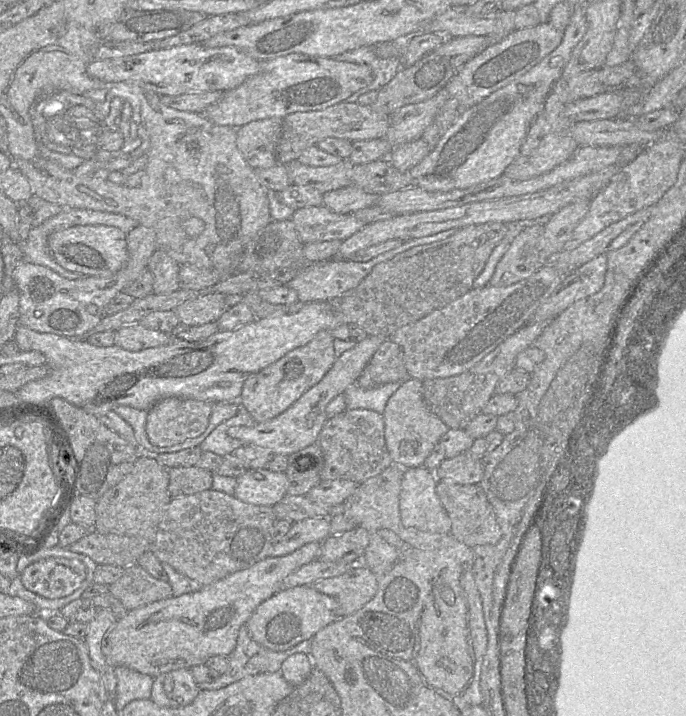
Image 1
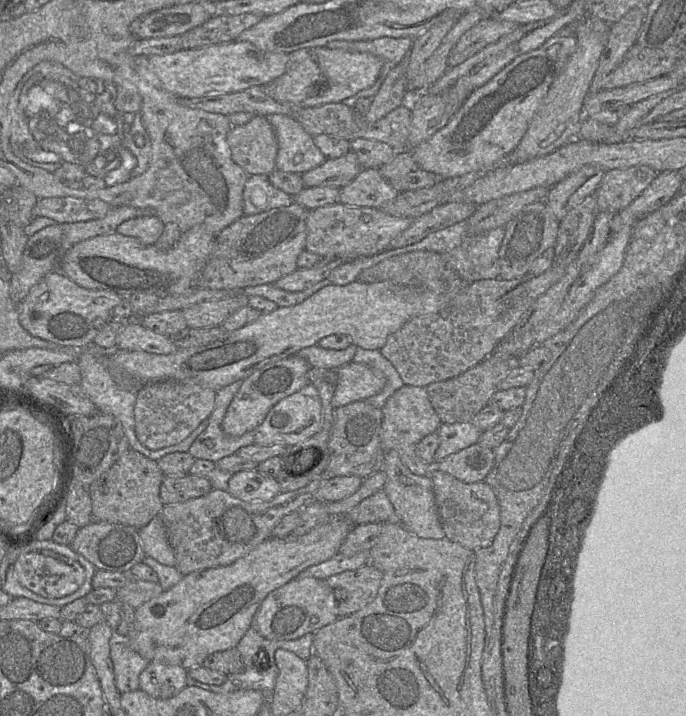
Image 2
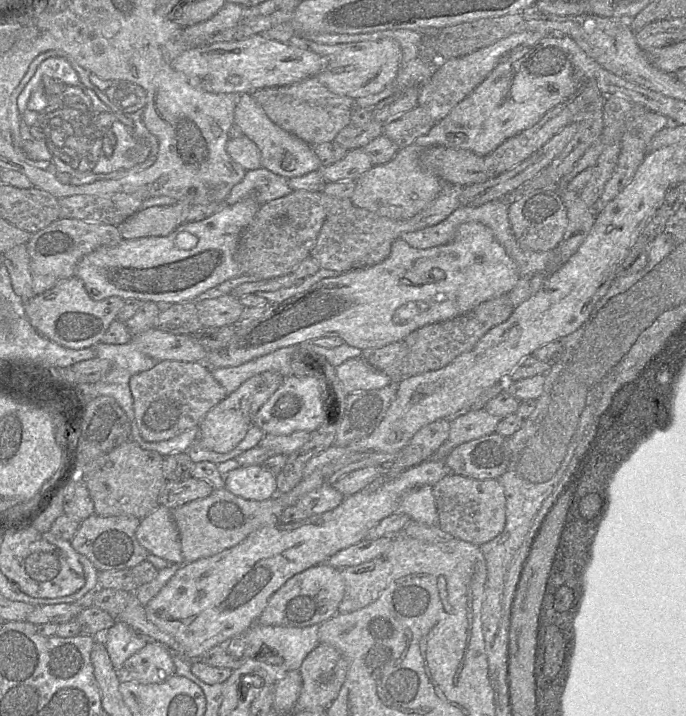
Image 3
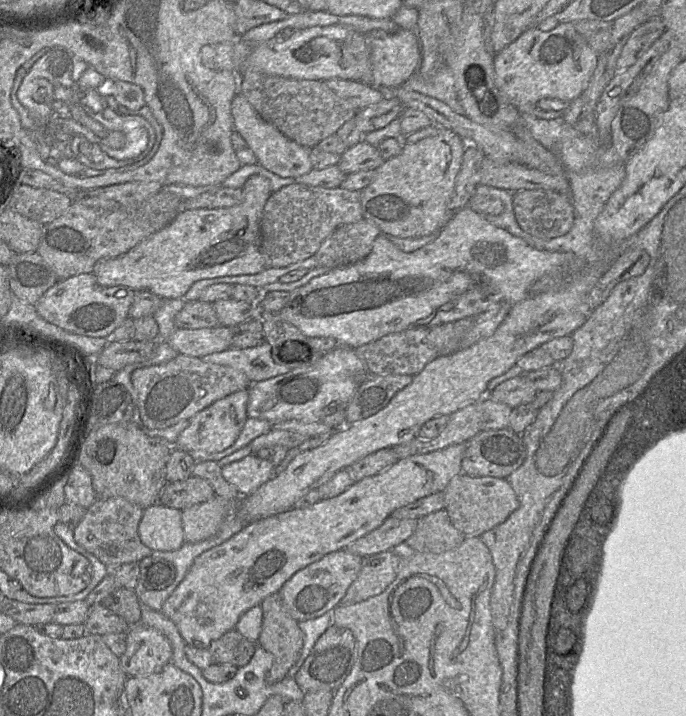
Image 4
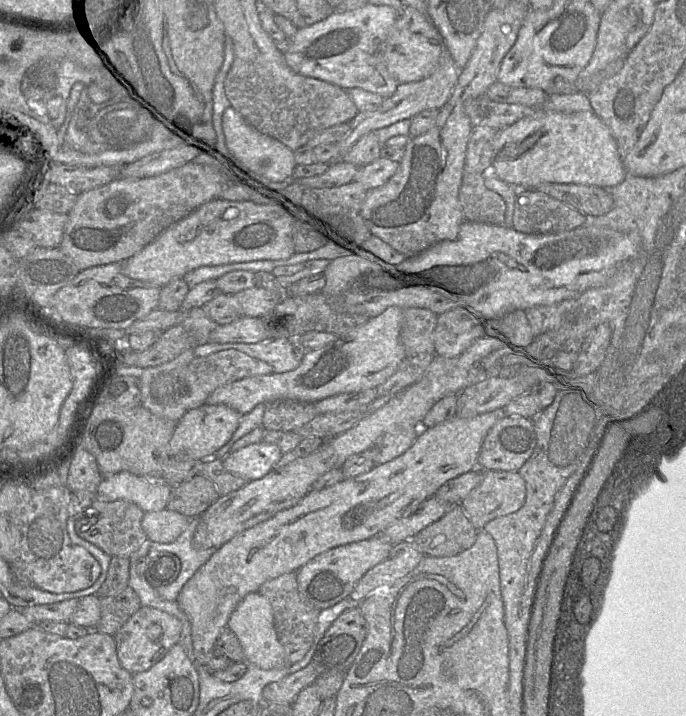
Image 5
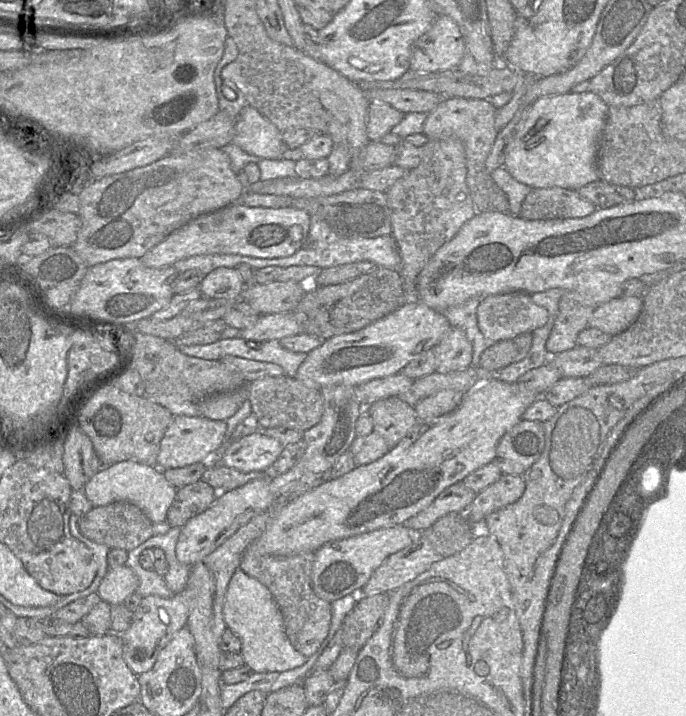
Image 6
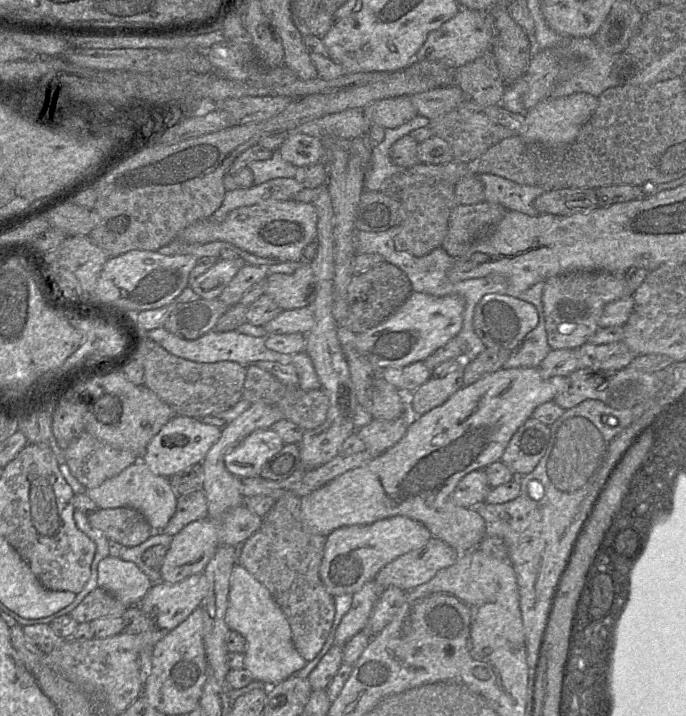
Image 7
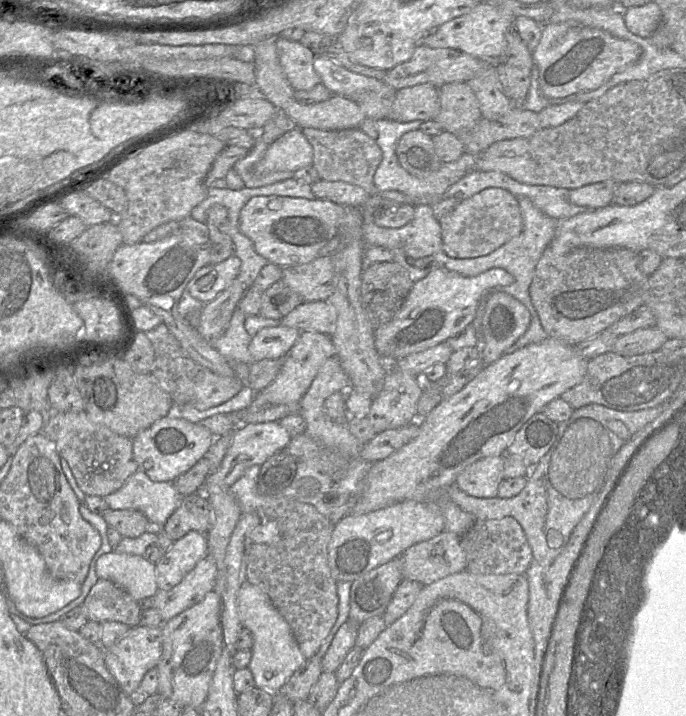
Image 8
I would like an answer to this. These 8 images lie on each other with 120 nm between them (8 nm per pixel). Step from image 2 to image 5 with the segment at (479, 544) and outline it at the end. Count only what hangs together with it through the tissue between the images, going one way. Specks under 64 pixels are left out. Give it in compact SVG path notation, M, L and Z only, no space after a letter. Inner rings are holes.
M481 472L481 482L460 504L477 530L496 518L516 512L525 498L524 481L518 472Z

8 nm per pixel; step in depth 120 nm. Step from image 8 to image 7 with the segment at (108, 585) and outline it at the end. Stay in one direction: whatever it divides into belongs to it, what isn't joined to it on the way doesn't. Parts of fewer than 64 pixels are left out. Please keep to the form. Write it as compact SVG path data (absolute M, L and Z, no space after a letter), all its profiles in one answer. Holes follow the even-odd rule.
M101 587L92 590L69 615L77 623L90 623L102 617L122 617L127 606Z

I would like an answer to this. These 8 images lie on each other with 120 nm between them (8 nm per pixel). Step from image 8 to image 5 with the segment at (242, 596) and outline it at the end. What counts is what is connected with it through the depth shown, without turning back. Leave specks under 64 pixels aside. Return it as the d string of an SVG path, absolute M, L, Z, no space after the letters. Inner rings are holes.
M251 592L244 597L231 613L227 628L238 638L248 664L254 664L264 670L289 665L286 651L277 637L272 606L260 592Z

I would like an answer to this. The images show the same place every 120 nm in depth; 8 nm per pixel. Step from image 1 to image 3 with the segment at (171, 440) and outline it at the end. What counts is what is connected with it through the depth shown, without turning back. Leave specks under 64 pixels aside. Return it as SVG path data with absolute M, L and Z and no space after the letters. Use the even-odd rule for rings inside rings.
M158 361L149 370L134 374L129 381L135 418L144 440L169 440L200 424L207 412L224 399L225 388L202 362Z

